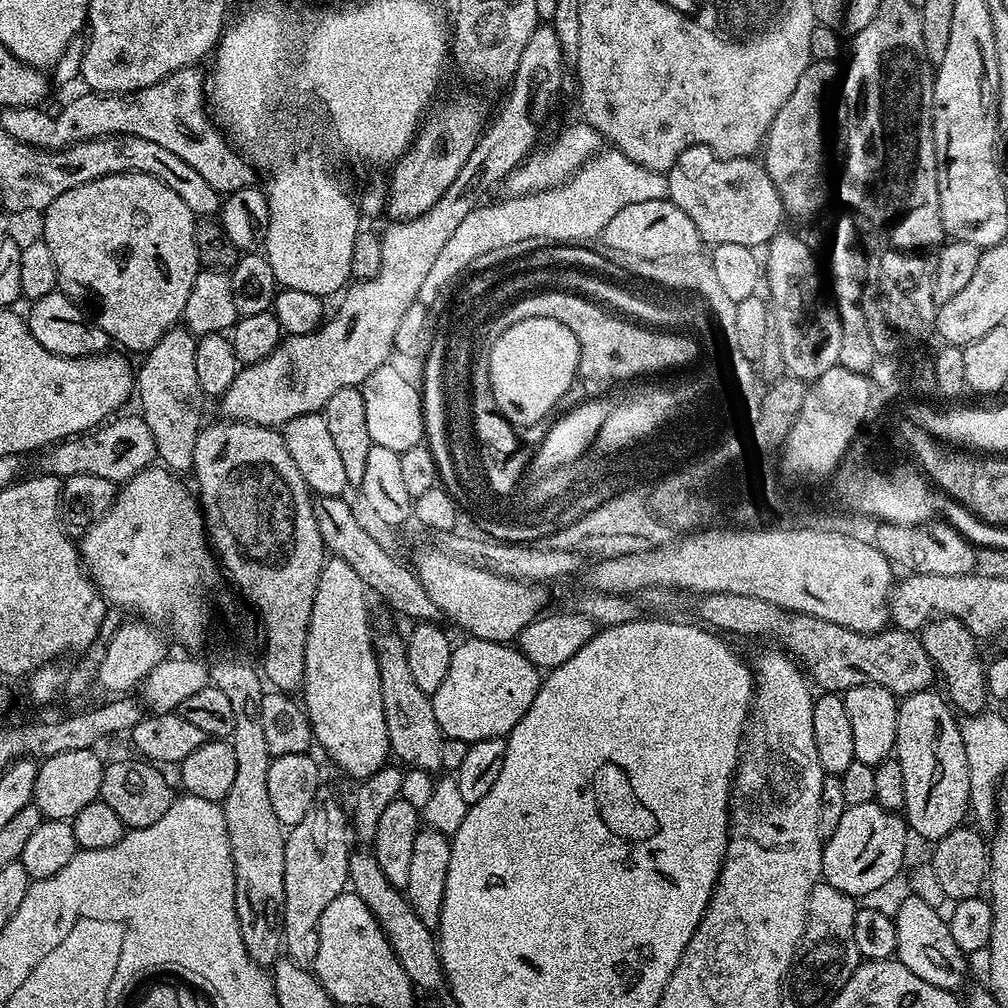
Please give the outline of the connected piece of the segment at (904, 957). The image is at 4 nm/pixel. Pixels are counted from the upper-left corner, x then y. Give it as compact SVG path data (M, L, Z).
M913 894L906 895L904 901L894 911L896 922L896 955L918 978L930 982L936 988L960 990L965 987L964 975L968 972L966 954L954 942L954 934L950 934L947 919L935 908L931 908L922 898Z

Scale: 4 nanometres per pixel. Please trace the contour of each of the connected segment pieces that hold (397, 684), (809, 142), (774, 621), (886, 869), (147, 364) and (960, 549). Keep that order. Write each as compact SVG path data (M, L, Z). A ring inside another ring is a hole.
M380 636L374 640L378 674L382 682L382 710L386 714L388 746L393 757L409 769L417 768L431 774L441 771L442 742L446 738L434 718L434 706L429 693L423 692L414 682L410 662L406 658L408 649L405 637ZM404 763L404 764L403 764Z
M813 60L809 64L806 74L798 78L798 86L794 86L794 94L778 110L778 118L770 126L762 145L762 163L766 174L770 174L770 182L774 184L774 190L778 190L778 198L782 200L782 206L789 217L812 216L824 204L824 192L820 187L824 180L824 104L832 100L832 91L838 88L838 68L831 60Z
M721 592L705 593L699 600L698 612L701 616L699 619L706 623L709 627L718 629L719 631L728 633L732 632L740 636L768 636L778 640L782 645L780 645L789 655L792 655L803 667L807 670L811 681L816 685L816 683L821 687L823 691L830 691L837 694L848 691L854 686L858 685L868 685L874 684L882 686L884 689L890 690L892 693L896 694L897 697L903 698L909 696L912 692L927 692L933 687L932 679L935 681L937 679L938 673L936 667L932 665L932 659L926 654L926 650L922 646L919 635L915 632L902 631L900 628L891 627L884 629L880 633L864 633L858 631L847 630L844 626L838 626L834 622L826 622L825 619L814 618L813 615L804 615L801 612L788 612L784 608L776 607L770 602L766 602L765 599L752 598L749 595L738 595L738 594L722 594Z
M878 803L847 806L834 834L823 841L822 880L853 898L868 896L888 884L904 864L910 829L903 815L888 811Z
M182 326L176 327L176 336L168 340L166 335L143 357L141 368L134 376L136 396L140 398L140 415L148 424L153 434L157 457L169 471L184 474L189 473L193 466L194 446L197 444L197 435L202 427L202 406L206 403L204 392L198 383L198 373L195 371L195 355L197 354L197 339Z
M941 519L929 520L916 527L877 523L872 542L887 557L889 563L905 568L908 574L938 574L939 576L967 576L975 566L976 550L963 534Z

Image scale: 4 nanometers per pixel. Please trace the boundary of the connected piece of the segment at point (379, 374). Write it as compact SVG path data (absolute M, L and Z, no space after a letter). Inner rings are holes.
M389 362L374 370L374 374L364 380L362 391L373 444L401 453L410 450L410 446L418 446L425 439L426 427L421 389L416 389L394 364Z

